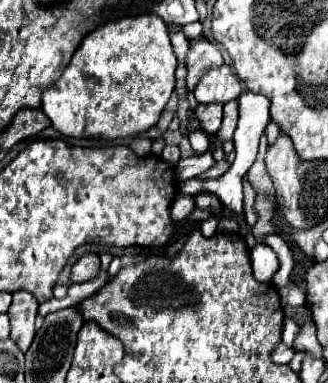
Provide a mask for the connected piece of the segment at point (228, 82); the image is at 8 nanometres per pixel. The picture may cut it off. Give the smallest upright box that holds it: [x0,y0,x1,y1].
[194,65,240,105]

